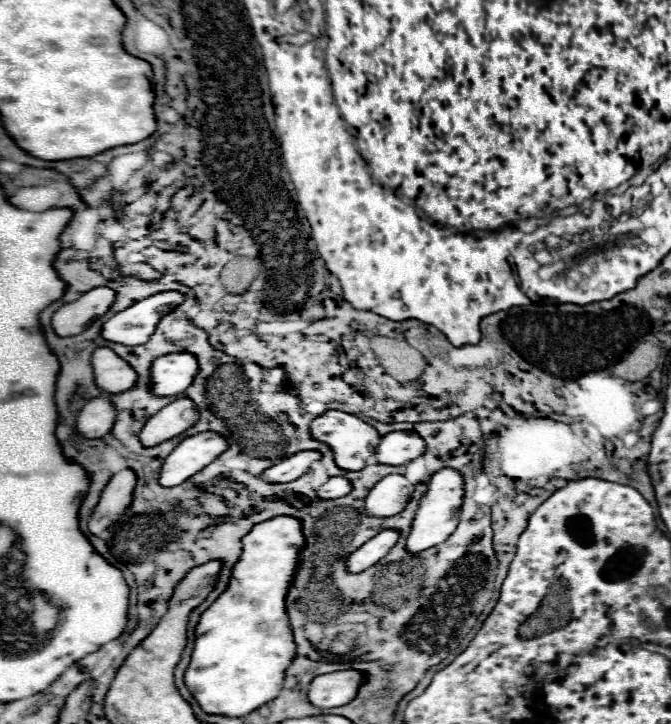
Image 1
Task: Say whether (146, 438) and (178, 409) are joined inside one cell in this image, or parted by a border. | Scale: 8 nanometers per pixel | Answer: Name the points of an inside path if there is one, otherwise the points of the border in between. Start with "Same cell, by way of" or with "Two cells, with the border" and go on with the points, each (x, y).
Same cell, by way of (162, 424)

